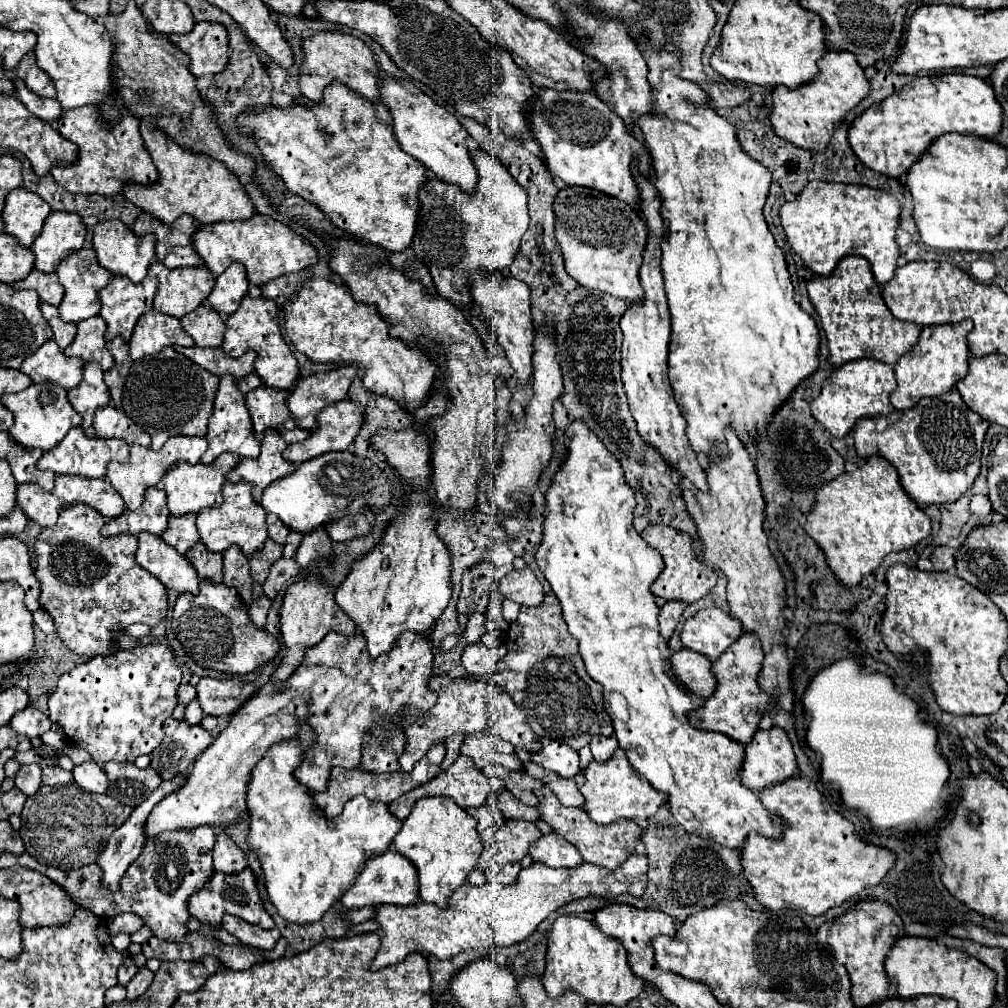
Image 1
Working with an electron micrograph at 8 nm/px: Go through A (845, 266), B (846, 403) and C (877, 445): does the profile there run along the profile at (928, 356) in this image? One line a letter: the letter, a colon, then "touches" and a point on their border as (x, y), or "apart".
A: touches (912, 350)
B: touches (894, 388)
C: touches (923, 397)

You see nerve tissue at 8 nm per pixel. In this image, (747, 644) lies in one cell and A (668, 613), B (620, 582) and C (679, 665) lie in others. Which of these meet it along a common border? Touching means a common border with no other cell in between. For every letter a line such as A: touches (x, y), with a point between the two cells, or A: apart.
A: apart
B: touches (710, 730)
C: touches (714, 679)

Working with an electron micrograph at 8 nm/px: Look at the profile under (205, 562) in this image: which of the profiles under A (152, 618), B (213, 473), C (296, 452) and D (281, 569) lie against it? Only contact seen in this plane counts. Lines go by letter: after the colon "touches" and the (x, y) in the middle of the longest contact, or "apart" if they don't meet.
A: apart
B: apart
C: apart
D: apart

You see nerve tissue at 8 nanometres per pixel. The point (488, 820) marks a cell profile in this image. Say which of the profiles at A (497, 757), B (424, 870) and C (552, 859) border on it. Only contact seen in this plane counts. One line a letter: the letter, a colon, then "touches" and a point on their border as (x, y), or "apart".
A: apart
B: touches (472, 816)
C: apart

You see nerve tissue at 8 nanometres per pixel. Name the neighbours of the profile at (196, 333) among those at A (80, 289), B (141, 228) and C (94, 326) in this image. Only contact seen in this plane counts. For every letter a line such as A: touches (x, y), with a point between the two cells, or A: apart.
A: apart
B: apart
C: apart

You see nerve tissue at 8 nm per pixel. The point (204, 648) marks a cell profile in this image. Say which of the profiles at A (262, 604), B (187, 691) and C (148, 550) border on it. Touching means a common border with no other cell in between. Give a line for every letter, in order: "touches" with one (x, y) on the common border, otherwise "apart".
A: touches (251, 621)
B: apart
C: touches (193, 593)

